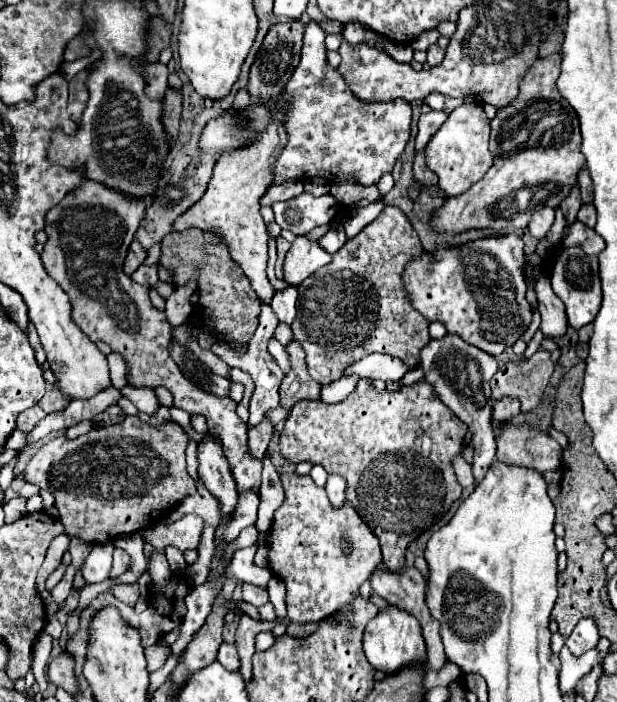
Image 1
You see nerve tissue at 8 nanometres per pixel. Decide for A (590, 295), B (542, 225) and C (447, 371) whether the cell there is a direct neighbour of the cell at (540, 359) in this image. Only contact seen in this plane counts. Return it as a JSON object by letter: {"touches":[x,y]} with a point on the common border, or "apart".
{"A":"apart","B":"apart","C":{"touches":[490,386]}}

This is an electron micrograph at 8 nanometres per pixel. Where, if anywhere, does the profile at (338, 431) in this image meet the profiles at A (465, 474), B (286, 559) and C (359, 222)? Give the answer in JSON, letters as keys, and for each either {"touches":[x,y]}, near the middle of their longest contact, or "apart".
{"A":{"touches":[455,472]},"B":{"touches":[369,529]},"C":"apart"}

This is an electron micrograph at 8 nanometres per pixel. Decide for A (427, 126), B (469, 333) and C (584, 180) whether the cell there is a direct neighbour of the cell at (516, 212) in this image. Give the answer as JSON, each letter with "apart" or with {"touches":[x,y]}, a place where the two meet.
{"A":"apart","B":{"touches":[508,232]},"C":{"touches":[577,174]}}

